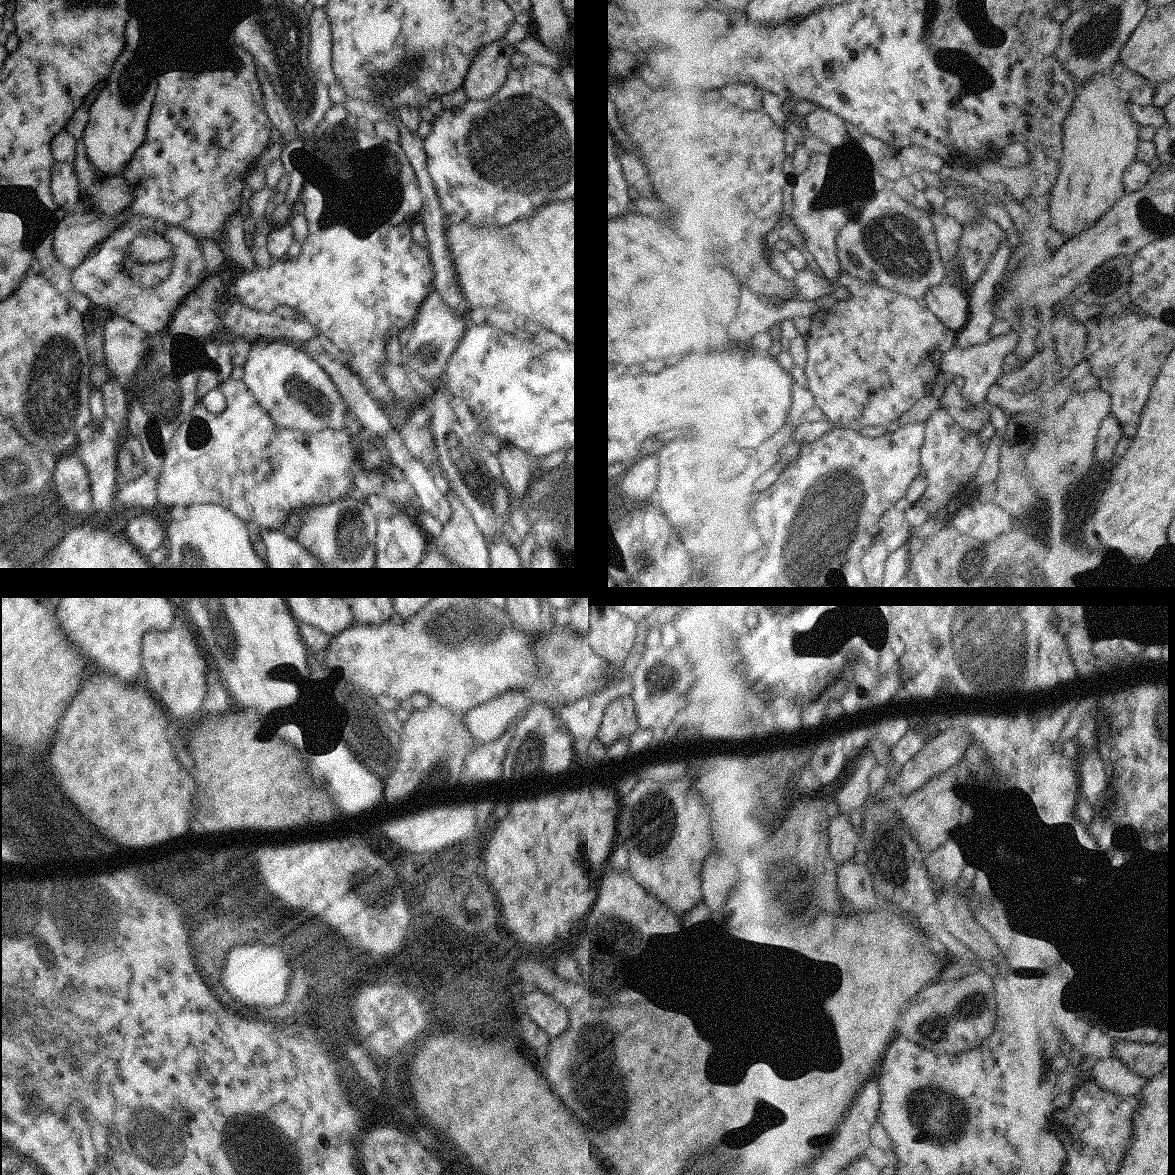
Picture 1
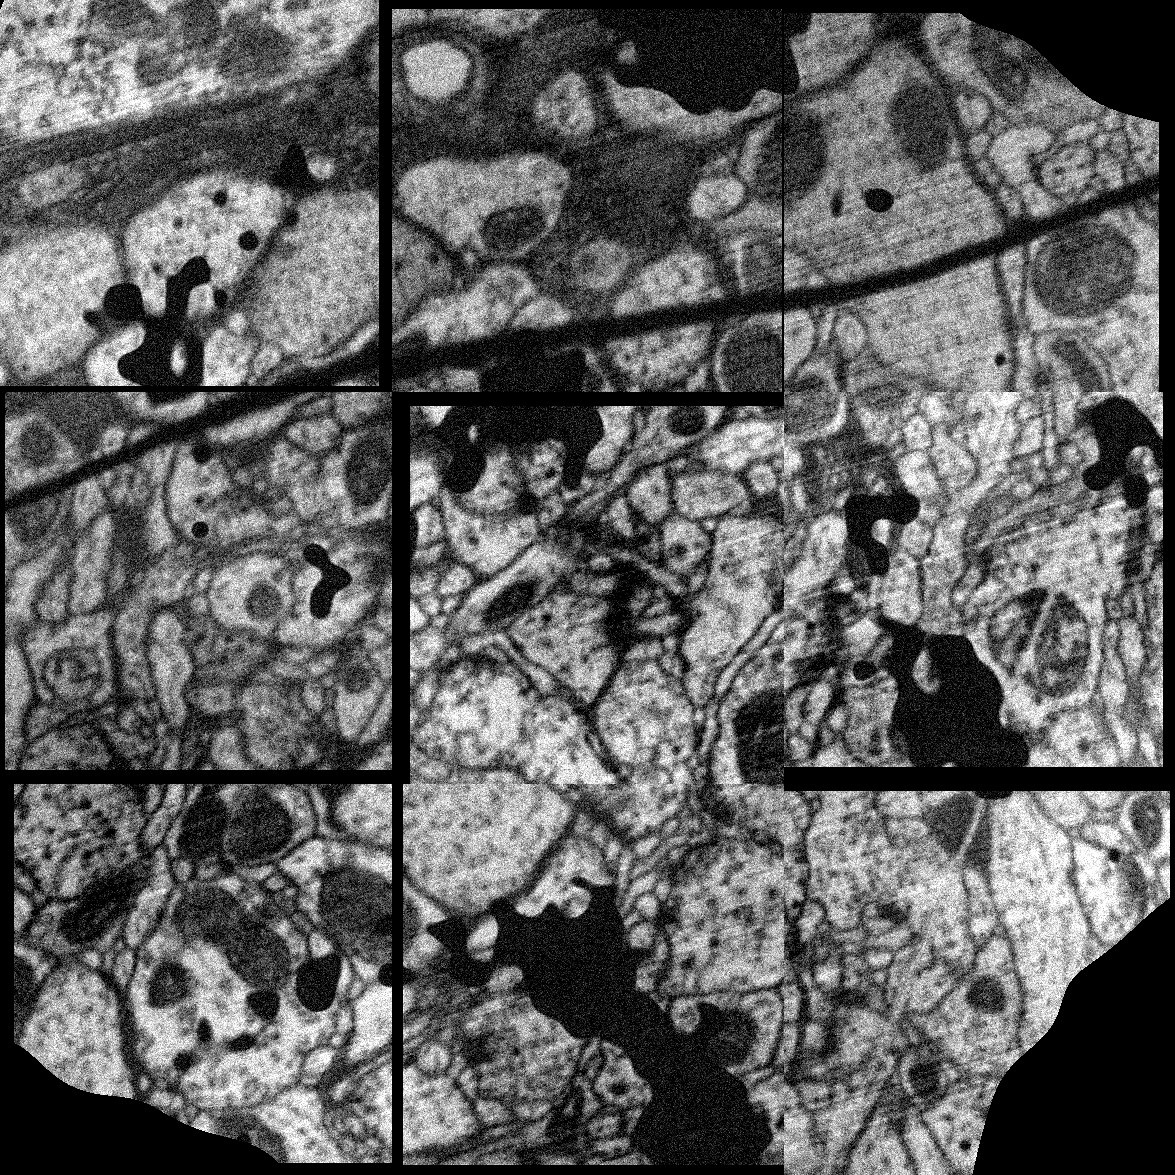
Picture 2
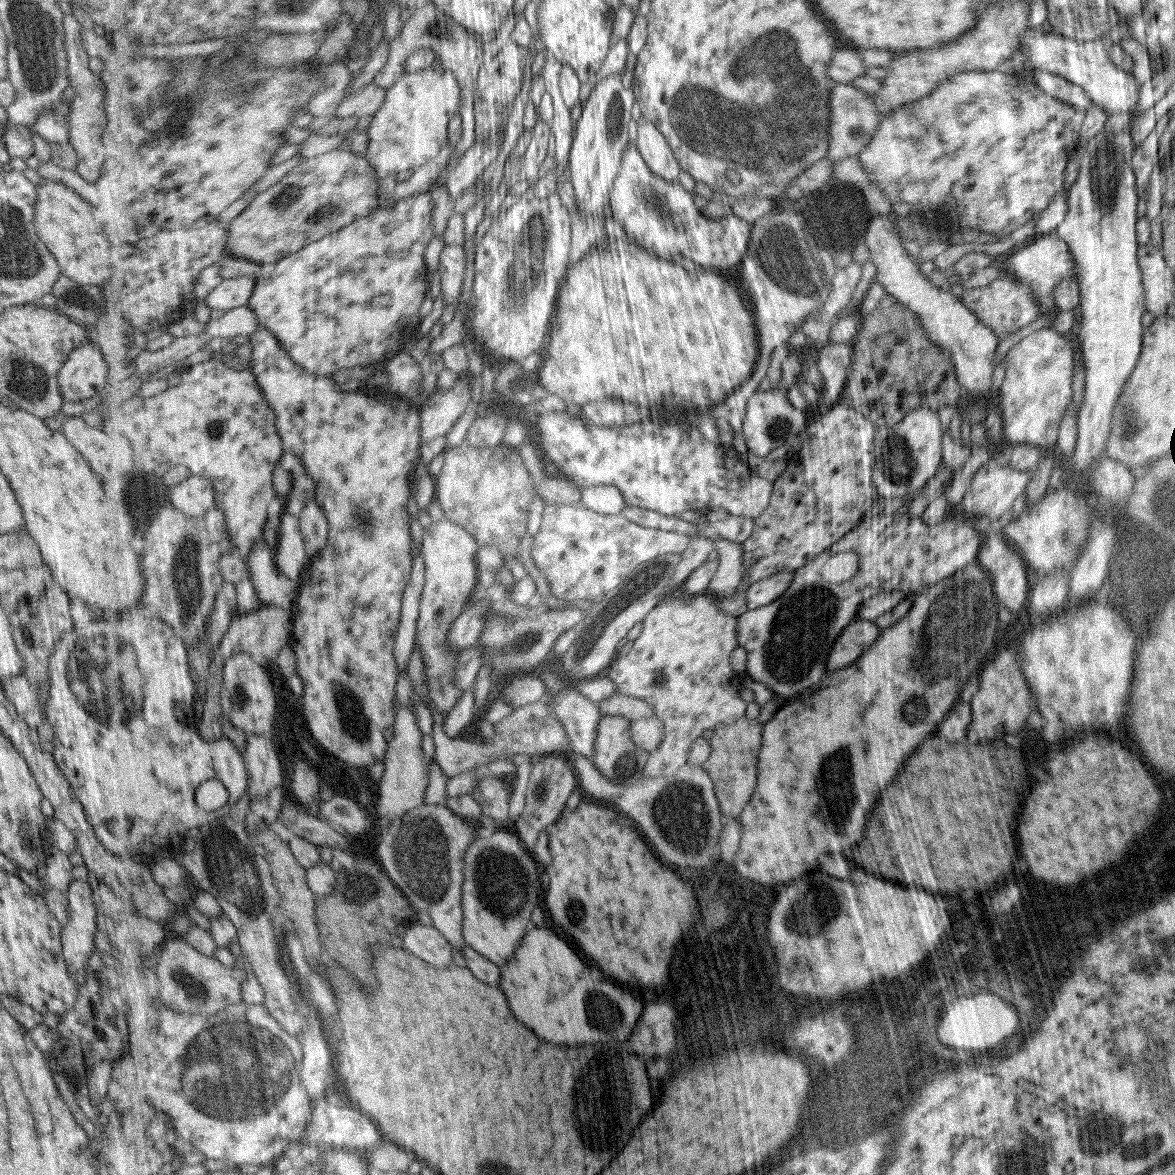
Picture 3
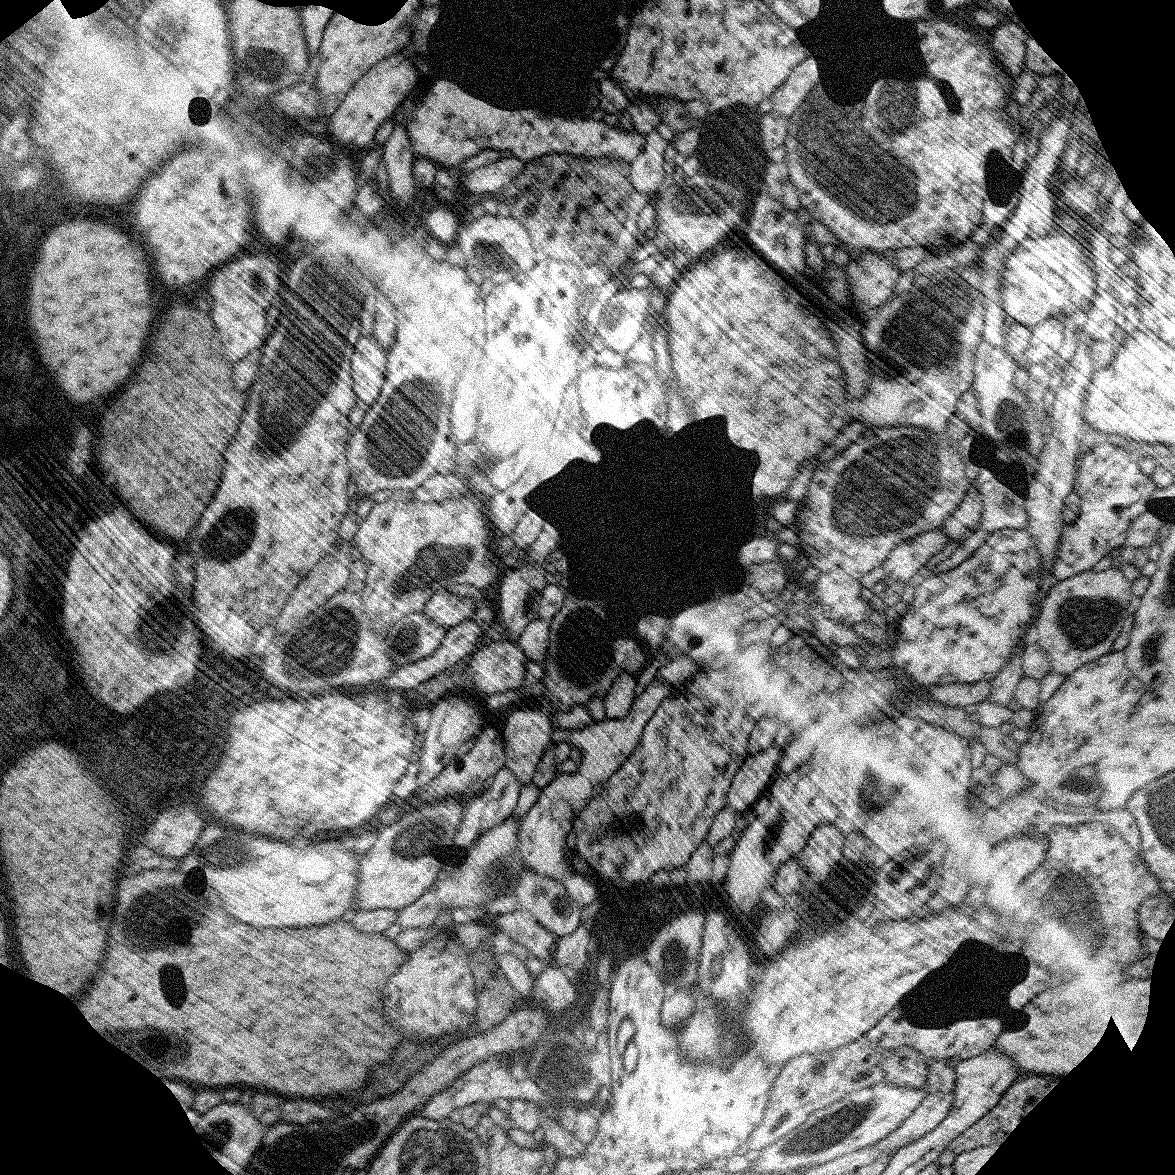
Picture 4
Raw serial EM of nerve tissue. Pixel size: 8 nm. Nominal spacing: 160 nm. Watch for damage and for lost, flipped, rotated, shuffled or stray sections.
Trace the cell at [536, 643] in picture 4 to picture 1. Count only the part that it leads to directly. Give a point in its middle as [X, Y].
[659, 684]

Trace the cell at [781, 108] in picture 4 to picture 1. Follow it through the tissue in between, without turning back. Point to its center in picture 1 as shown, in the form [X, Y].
[320, 52]

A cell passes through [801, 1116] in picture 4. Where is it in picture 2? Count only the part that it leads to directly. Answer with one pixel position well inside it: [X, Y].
[1077, 736]

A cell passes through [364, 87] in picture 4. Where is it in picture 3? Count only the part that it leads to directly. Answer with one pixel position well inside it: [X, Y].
[1099, 222]

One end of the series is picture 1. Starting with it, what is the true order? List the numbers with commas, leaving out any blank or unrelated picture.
1, 2, 3, 4

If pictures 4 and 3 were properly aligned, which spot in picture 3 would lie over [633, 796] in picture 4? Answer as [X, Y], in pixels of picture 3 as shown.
[366, 691]

